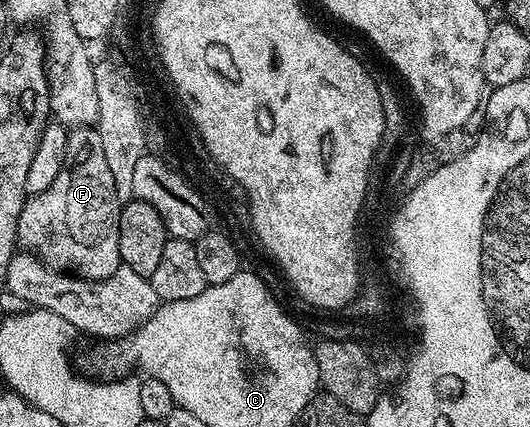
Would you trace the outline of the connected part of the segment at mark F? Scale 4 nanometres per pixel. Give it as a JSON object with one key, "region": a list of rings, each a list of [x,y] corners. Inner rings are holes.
{"region":[[[97,126],[71,127],[66,132],[66,156],[62,162],[60,173],[56,173],[56,181],[52,181],[52,185],[48,185],[48,189],[44,189],[39,195],[29,196],[24,205],[24,209],[20,213],[20,217],[18,218],[19,244],[21,244],[29,254],[41,259],[47,267],[51,267],[54,271],[61,271],[79,279],[89,279],[91,281],[107,279],[108,277],[112,277],[112,273],[116,273],[118,267],[123,266],[119,248],[122,206],[123,203],[116,197],[116,181],[112,181],[112,168],[108,166],[108,160],[104,158],[104,141],[100,141],[100,133],[98,132]]]}

